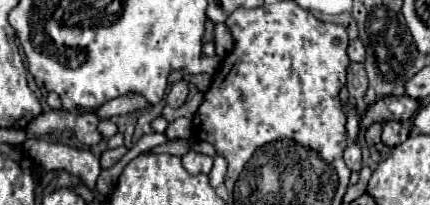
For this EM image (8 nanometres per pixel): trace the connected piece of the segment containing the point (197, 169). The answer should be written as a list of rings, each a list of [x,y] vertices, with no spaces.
[[[191,150],[191,152],[187,152],[187,154],[183,156],[183,166],[185,166],[185,170],[191,172],[191,174],[209,174],[211,168],[213,168],[213,158]]]

